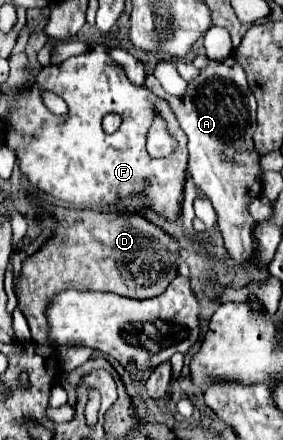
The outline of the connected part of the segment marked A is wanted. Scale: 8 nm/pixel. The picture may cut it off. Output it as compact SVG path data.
M234 58L210 62L210 66L188 84L188 92L182 98L166 94L154 76L146 76L146 88L170 102L170 110L174 110L180 128L188 136L188 170L192 172L198 190L210 198L216 210L228 256L236 264L248 264L256 252L256 220L250 216L248 204L260 196L262 170L258 164L260 154L254 150L252 142L256 130L256 98L250 92L242 66Z

